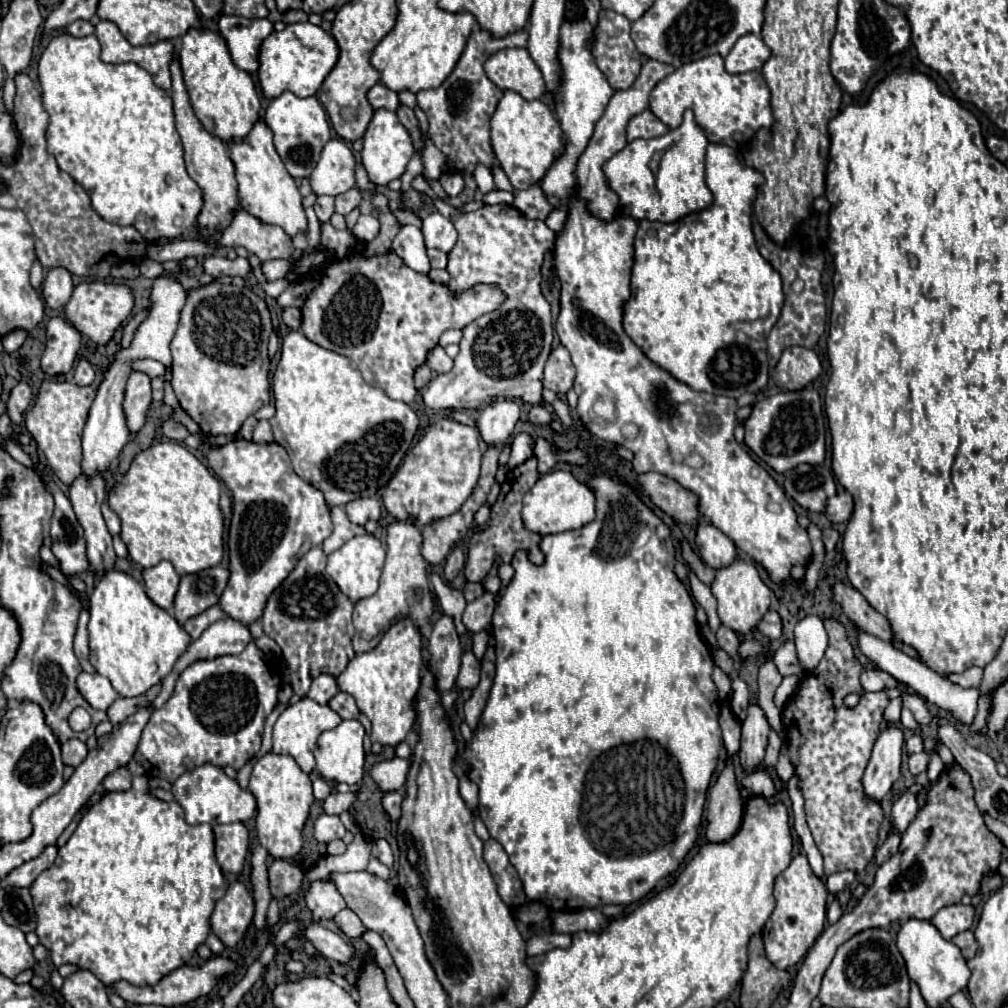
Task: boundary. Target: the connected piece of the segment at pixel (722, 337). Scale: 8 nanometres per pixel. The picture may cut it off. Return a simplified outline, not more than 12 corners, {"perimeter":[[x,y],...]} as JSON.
{"perimeter":[[710,144],[714,204],[638,222],[624,330],[698,392],[768,384],[780,274],[762,176]]}

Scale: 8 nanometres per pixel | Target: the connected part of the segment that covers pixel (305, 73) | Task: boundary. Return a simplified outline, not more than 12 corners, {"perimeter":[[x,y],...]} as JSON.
{"perimeter":[[320,26],[262,40],[256,70],[268,100],[314,96],[338,60]]}

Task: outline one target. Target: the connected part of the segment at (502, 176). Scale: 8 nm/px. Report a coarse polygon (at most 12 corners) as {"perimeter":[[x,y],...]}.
{"perimeter":[[495,165],[491,168],[497,189],[512,192],[503,169]]}

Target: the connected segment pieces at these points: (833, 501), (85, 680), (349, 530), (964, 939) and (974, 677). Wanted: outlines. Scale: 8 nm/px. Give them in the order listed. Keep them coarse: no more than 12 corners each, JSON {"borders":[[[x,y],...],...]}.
{"borders":[[[846,490],[826,502],[824,514],[830,522],[848,522],[852,496]],[[82,672],[78,690],[94,710],[118,698],[112,682]],[[342,506],[332,508],[334,532],[322,548],[338,550],[350,538],[366,532],[346,518]],[[972,930],[956,934],[952,942],[966,960],[978,950]],[[970,668],[962,674],[950,674],[960,686],[980,686],[982,668]]]}

